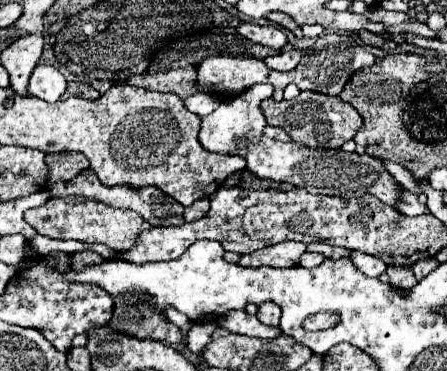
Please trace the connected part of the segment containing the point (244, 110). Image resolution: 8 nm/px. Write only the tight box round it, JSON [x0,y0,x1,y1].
[199,85,401,207]

